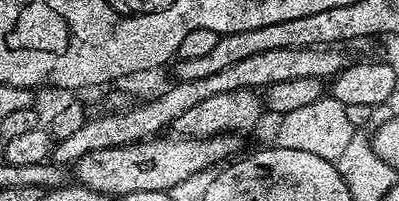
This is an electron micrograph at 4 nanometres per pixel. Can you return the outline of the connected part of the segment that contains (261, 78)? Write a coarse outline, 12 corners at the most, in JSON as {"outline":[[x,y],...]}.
{"outline":[[341,45],[271,49],[211,77],[93,119],[56,140],[52,162],[162,134],[187,109],[240,87],[332,80]]}

